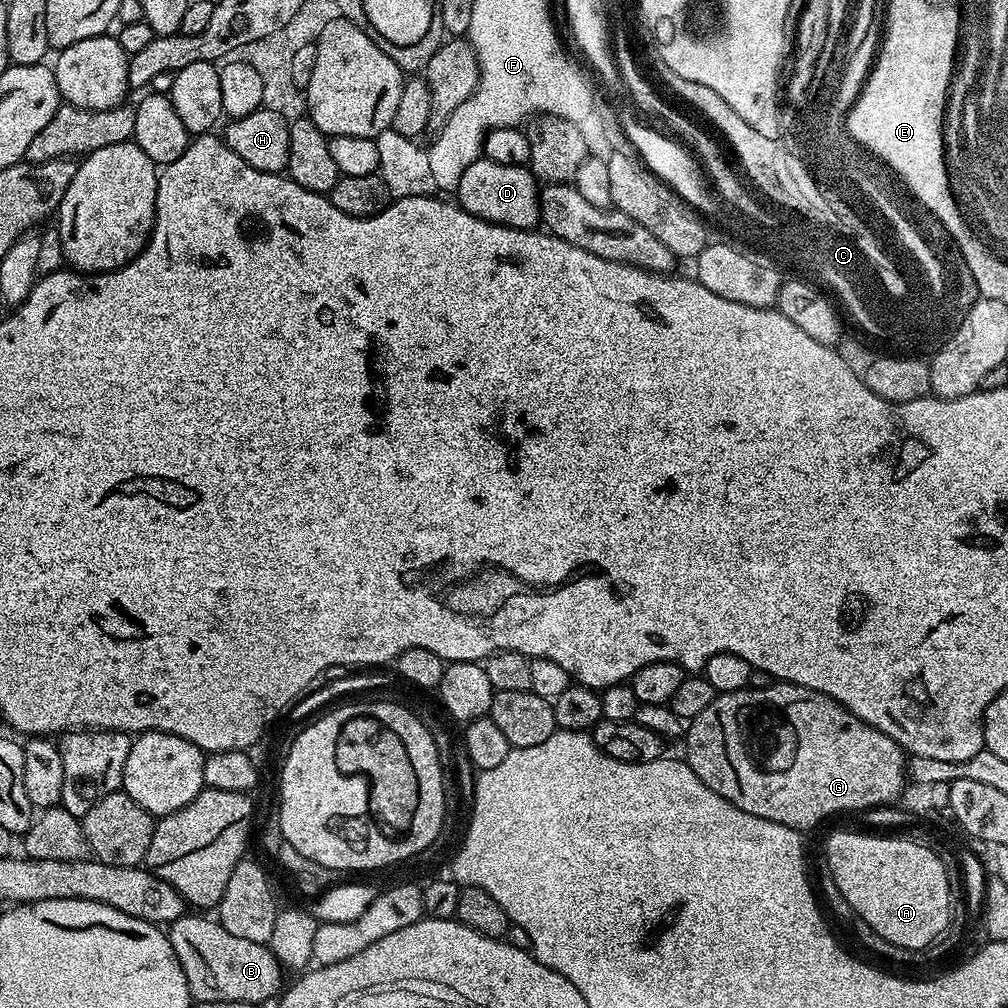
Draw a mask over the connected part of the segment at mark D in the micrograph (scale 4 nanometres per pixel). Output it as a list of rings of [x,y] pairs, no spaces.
[[[481,158],[466,166],[466,171],[462,173],[454,190],[454,196],[460,207],[480,220],[505,224],[511,228],[535,229],[541,223],[540,190],[541,185],[531,167],[502,166],[502,162],[490,162]]]

